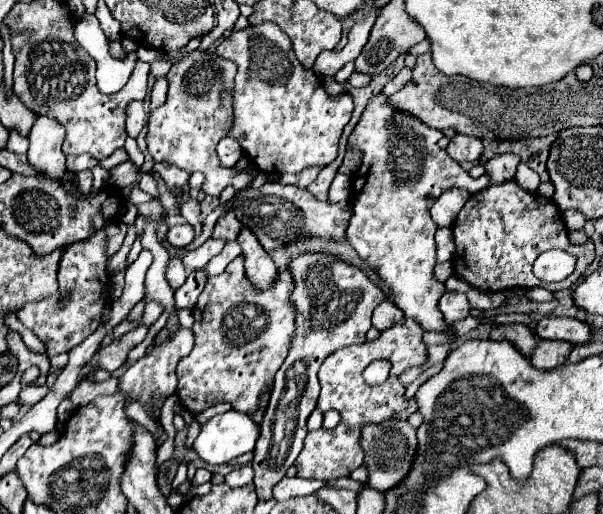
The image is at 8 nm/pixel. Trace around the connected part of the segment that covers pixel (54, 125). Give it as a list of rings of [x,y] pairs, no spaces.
[[[38,116],[28,140],[28,160],[32,170],[38,172],[40,178],[60,180],[66,170],[66,156],[62,152],[64,126],[60,126],[56,120]]]

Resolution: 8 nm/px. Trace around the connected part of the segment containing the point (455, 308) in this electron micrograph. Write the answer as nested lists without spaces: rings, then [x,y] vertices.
[[[446,290],[438,302],[438,308],[444,314],[444,320],[448,324],[454,324],[468,316],[468,298],[466,298],[466,294]]]

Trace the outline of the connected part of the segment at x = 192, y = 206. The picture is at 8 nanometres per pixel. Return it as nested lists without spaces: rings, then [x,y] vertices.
[[[186,198],[182,204],[180,204],[180,214],[192,224],[196,226],[196,234],[202,232],[202,222],[200,222],[200,204],[196,198]]]

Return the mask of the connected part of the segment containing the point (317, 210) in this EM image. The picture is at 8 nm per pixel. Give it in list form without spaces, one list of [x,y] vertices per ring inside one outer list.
[[[266,182],[260,188],[244,188],[238,192],[238,198],[232,204],[232,212],[236,218],[250,228],[266,252],[280,248],[284,242],[290,242],[298,236],[296,230],[302,230],[304,234],[322,236],[322,238],[334,238],[342,240],[348,228],[348,222],[352,218],[352,204],[348,200],[336,202],[336,204],[324,204],[318,202],[308,190],[296,188],[296,186],[284,186],[280,182]]]

